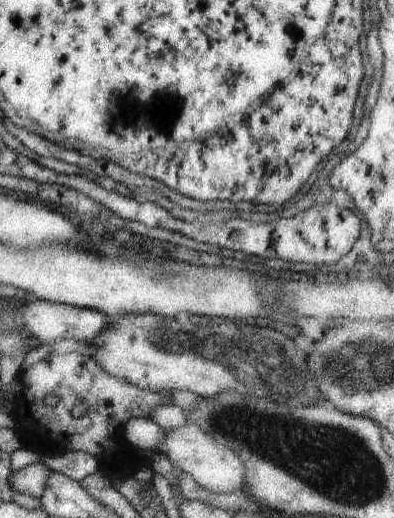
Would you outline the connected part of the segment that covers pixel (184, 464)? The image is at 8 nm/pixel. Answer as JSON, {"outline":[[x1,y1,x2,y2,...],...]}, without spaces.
{"outline":[[185,423,164,431,158,443,158,451,165,455,171,465,190,475,203,489,216,494,230,494,243,490,244,469,241,460,229,448,219,446,207,437,195,424]]}

